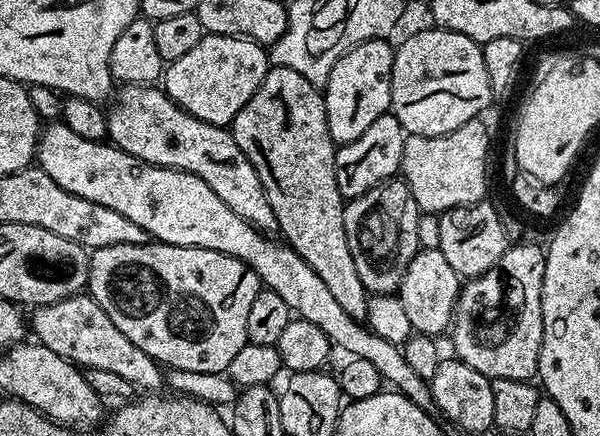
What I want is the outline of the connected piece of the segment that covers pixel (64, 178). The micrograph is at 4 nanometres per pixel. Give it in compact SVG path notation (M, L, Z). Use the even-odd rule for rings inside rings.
M62 120L49 121L41 129L40 141L36 143L35 161L40 169L46 172L46 176L54 180L54 184L66 188L66 192L74 192L74 196L82 196L86 200L94 200L94 204L103 204L105 208L114 208L114 212L122 212L126 220L134 220L138 228L148 233L149 239L166 244L178 244L186 248L210 248L214 252L222 252L226 256L234 256L242 260L259 276L261 283L267 289L278 292L278 296L286 300L295 317L310 320L310 324L318 324L318 328L326 332L333 347L340 349L341 346L346 352L345 355L370 360L370 364L378 368L385 383L393 391L407 396L414 404L425 408L433 405L429 383L422 376L415 374L410 369L410 364L406 364L401 347L390 344L390 340L382 340L382 336L374 336L374 332L369 330L363 321L351 318L342 310L338 300L334 300L334 296L326 289L326 284L318 280L318 272L314 272L314 268L310 268L310 264L306 264L306 260L302 260L298 252L294 252L291 246L283 241L263 234L251 222L242 220L238 212L230 212L230 208L226 208L226 204L222 204L222 200L218 200L215 192L206 185L206 180L181 170L146 164L107 141L86 140L86 136L78 136L78 132L70 132L70 128Z

